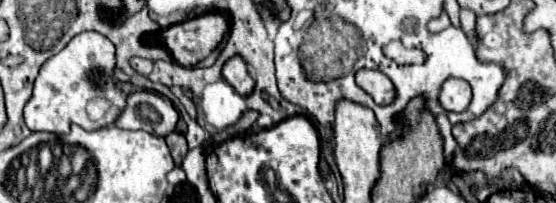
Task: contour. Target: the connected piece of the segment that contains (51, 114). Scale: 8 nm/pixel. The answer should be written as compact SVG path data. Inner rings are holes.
M82 32L74 36L58 54L50 56L42 64L34 80L32 96L24 106L26 126L32 132L52 132L52 134L68 134L70 124L78 124L84 130L100 130L112 126L126 108L126 94L116 86L118 80L114 76L114 70L116 70L116 56L114 56L114 46L108 38L96 32Z

